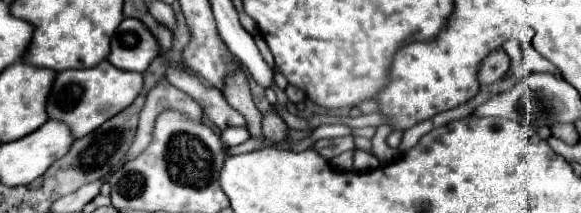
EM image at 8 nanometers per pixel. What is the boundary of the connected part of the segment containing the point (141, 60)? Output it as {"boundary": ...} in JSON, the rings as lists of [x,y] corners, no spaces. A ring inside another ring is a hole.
{"boundary":[[[125,18],[111,38],[109,62],[121,70],[145,72],[159,56],[159,44],[151,30],[137,18]]]}

